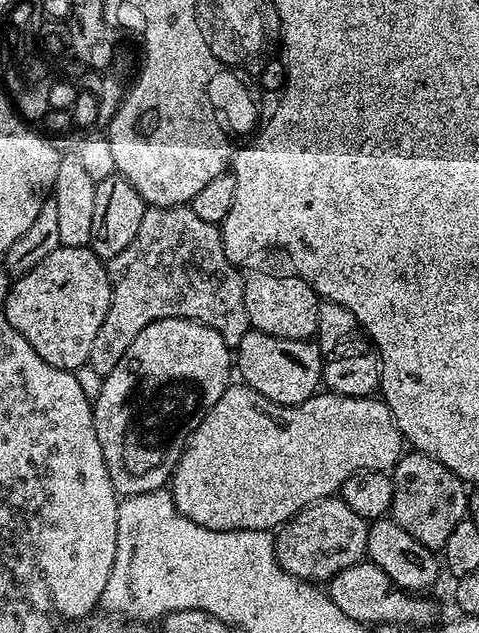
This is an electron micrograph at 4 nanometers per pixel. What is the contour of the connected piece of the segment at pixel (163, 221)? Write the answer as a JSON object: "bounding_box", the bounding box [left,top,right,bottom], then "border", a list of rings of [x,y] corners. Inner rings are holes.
{"bounding_box":[87,206,251,376],"border":[[[148,206],[141,218],[141,226],[137,229],[137,238],[121,250],[109,261],[106,261],[107,276],[111,280],[111,301],[105,314],[105,322],[101,322],[101,330],[97,330],[97,338],[93,338],[93,350],[89,350],[87,363],[97,374],[108,376],[121,362],[121,354],[129,350],[133,338],[149,326],[149,322],[157,322],[161,318],[185,318],[196,320],[221,334],[225,342],[233,350],[238,349],[241,338],[251,328],[249,318],[245,314],[245,294],[243,293],[244,273],[229,258],[225,258],[223,234],[218,224],[204,222],[193,214],[189,206],[178,208],[153,208]]]}

